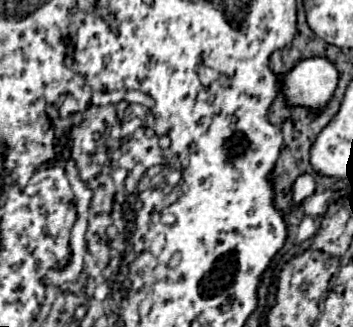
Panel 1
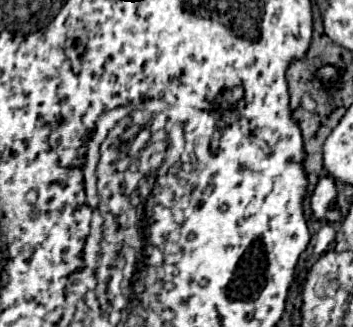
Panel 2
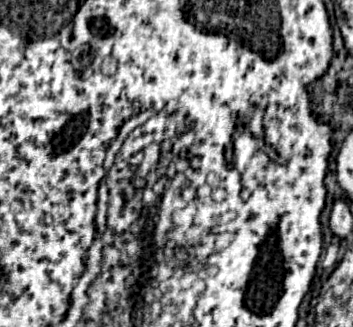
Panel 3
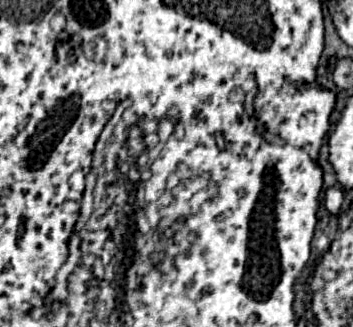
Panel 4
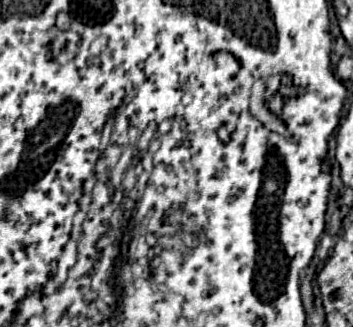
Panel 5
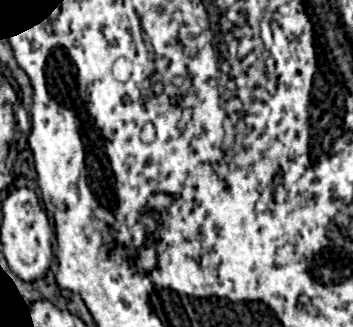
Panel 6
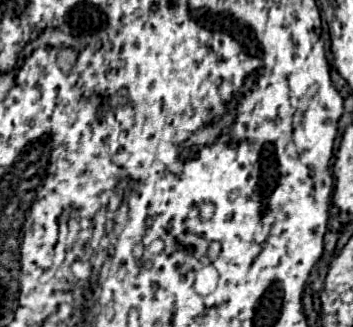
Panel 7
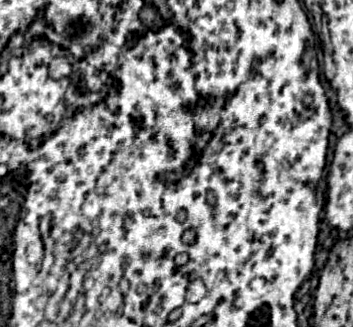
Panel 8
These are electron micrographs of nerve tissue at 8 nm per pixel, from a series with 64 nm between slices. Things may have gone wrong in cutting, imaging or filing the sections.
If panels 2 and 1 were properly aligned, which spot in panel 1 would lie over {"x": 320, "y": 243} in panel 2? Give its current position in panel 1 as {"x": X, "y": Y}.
{"x": 299, "y": 243}

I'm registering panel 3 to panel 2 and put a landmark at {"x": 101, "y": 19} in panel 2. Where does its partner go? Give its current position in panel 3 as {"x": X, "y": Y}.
{"x": 117, "y": 25}

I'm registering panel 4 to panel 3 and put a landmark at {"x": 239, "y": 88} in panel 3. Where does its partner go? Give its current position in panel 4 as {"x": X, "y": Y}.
{"x": 227, "y": 69}

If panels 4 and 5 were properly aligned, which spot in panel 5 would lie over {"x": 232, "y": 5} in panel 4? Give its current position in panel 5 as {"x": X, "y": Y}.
{"x": 235, "y": 1}

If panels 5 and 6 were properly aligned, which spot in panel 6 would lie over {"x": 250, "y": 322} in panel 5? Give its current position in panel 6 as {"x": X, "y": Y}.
{"x": 67, "y": 30}

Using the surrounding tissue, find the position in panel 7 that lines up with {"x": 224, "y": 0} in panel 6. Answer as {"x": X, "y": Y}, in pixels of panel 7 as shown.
{"x": 86, "y": 306}

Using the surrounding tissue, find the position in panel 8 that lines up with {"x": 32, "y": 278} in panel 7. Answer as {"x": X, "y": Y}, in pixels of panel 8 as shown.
{"x": 22, "y": 285}

